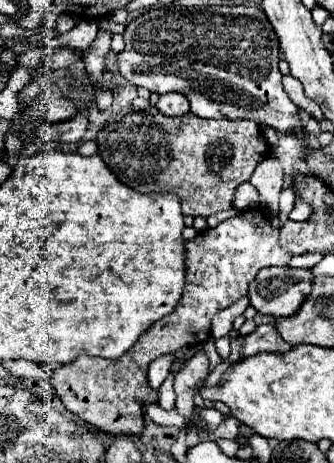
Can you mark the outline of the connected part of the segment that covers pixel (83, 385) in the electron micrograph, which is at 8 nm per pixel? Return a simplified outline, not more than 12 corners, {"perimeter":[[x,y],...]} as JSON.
{"perimeter":[[263,209],[185,243],[179,305],[127,351],[53,369],[67,411],[139,435],[149,363],[205,343],[213,315],[291,255]]}

